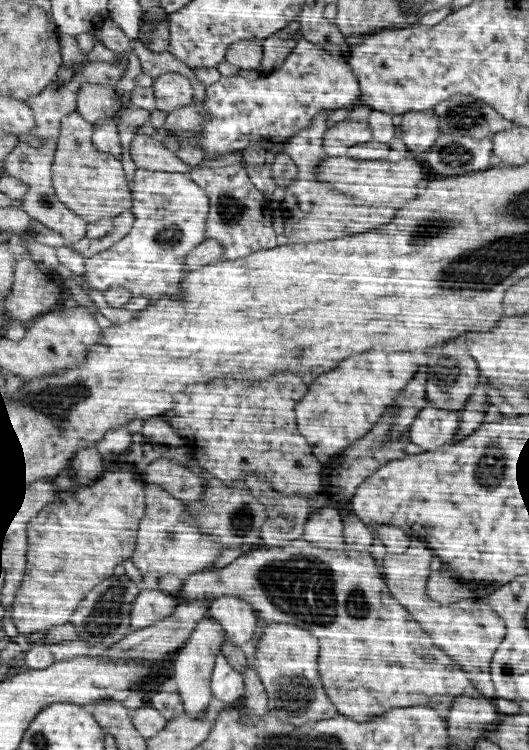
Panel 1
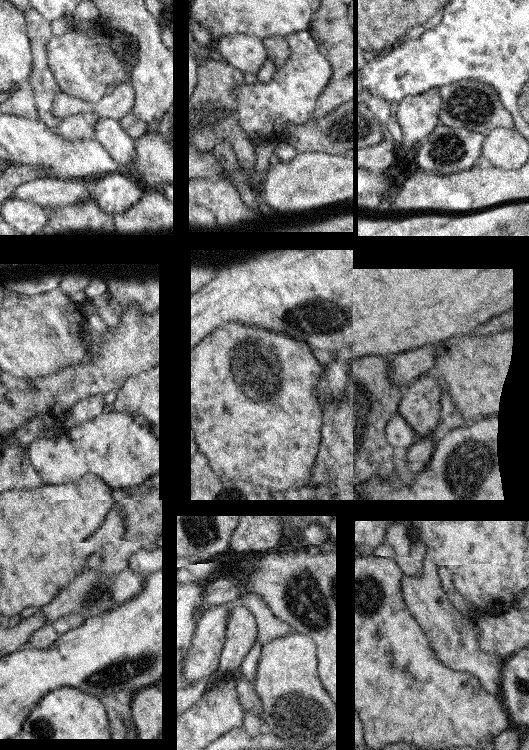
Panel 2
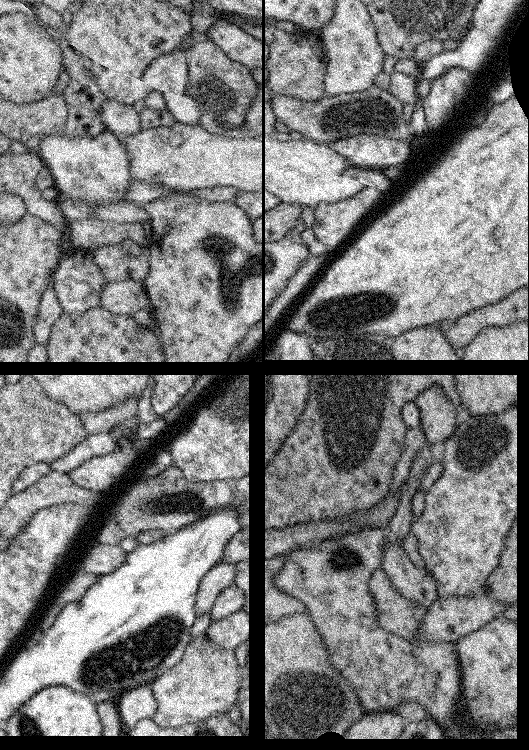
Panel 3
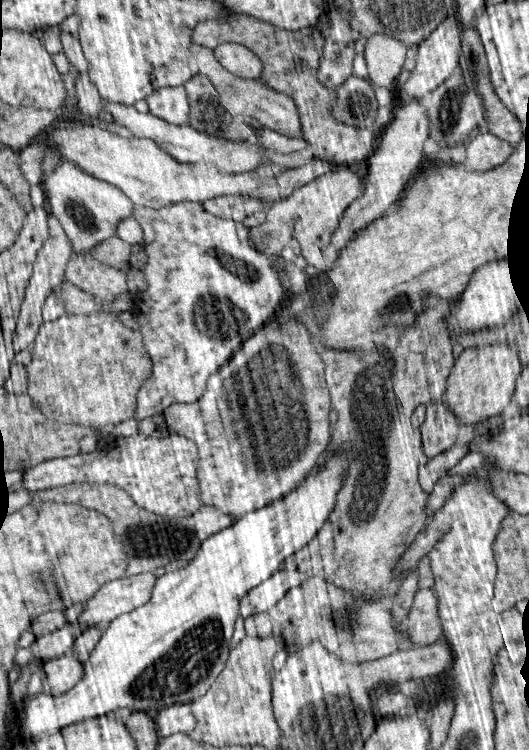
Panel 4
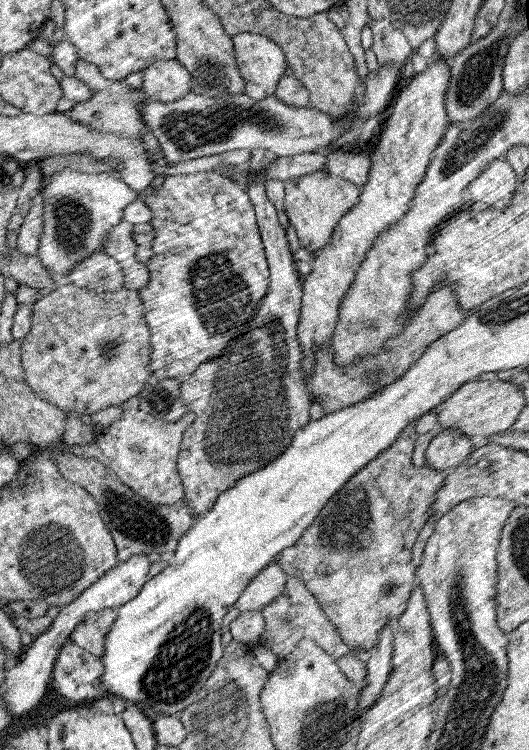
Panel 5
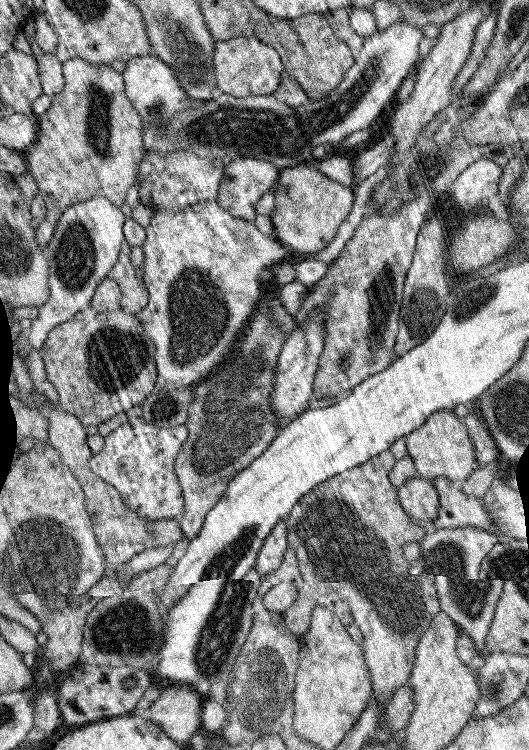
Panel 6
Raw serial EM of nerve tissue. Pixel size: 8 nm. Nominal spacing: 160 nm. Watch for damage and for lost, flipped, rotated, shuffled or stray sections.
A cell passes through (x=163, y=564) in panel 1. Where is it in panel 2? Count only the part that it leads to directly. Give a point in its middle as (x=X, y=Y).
(x=115, y=556)

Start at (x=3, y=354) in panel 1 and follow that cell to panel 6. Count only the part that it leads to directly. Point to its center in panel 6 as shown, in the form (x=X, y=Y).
(x=98, y=364)

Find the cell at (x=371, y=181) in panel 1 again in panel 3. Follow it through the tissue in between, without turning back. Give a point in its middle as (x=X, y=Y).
(x=185, y=158)

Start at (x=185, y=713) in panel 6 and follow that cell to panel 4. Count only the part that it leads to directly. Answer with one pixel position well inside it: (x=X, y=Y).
(x=143, y=731)

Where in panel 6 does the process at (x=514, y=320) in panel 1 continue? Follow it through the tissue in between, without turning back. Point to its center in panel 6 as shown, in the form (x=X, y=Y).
(x=445, y=448)

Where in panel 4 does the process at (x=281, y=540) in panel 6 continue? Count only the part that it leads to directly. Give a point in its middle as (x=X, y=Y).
(x=261, y=598)

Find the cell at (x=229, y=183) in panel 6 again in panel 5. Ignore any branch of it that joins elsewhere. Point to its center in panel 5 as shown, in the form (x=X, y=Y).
(x=245, y=402)

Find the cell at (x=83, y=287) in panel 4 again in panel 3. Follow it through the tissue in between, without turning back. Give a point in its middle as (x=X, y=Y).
(x=116, y=265)

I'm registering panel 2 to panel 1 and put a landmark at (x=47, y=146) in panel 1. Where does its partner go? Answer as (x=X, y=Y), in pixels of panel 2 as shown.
(x=32, y=147)

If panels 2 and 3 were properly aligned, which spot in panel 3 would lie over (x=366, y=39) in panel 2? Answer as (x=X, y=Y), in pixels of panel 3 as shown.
(x=384, y=37)

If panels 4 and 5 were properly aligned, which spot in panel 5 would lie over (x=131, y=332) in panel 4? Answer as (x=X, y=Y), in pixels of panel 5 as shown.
(x=123, y=304)

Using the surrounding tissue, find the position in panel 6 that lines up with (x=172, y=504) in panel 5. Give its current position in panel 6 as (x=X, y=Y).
(x=172, y=509)

